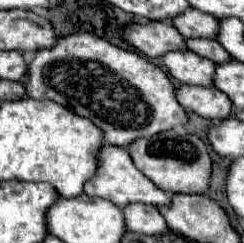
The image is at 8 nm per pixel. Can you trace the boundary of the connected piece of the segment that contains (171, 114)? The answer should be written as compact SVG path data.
M92 33L60 37L56 47L38 51L28 75L28 97L52 99L80 117L88 117L104 131L108 145L128 147L134 139L152 137L188 123L188 113L176 99L172 79L158 65Z

